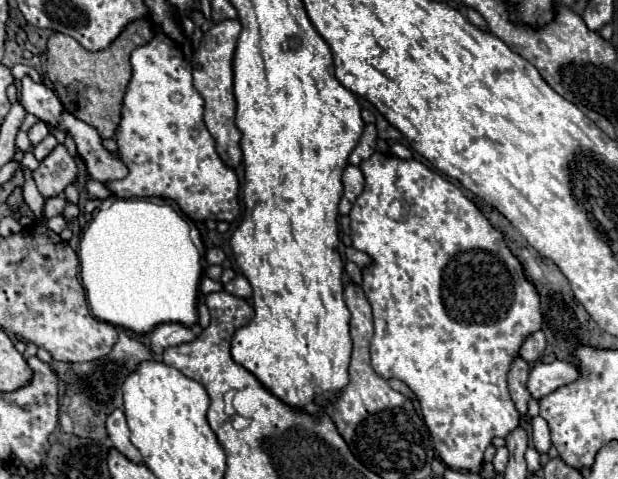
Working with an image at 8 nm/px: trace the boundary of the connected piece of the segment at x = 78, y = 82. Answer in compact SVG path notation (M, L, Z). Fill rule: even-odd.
M133 20L125 30L111 42L109 48L99 52L85 50L75 38L65 34L51 34L47 40L47 76L55 86L55 92L63 106L75 114L79 120L91 124L101 138L113 138L119 118L121 102L131 78L129 56L135 46L143 46L153 38L153 28L149 20Z

